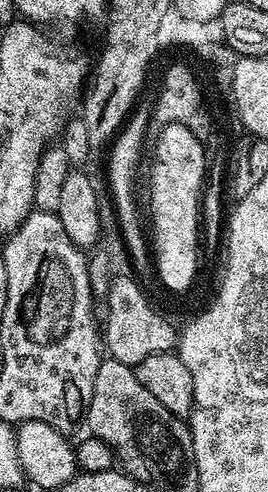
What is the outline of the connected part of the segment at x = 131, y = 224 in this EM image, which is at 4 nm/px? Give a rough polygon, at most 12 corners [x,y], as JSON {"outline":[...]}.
{"outline":[[140,98],[110,143],[107,177],[136,265],[149,261],[133,195],[154,100]]}

